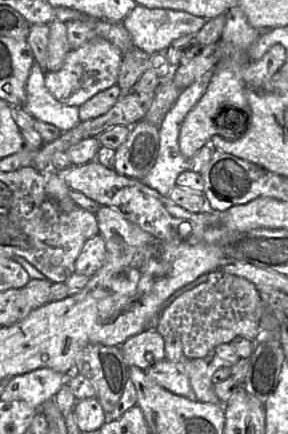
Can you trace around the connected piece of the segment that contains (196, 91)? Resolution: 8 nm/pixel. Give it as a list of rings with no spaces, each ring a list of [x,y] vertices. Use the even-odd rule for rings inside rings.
[[[215,67],[205,72],[193,84],[181,91],[177,101],[167,112],[159,125],[159,149],[156,162],[148,174],[141,180],[146,186],[155,189],[161,195],[167,197],[176,186],[178,175],[187,170],[187,159],[180,151],[178,137],[181,124],[188,112],[196,105],[208,88],[214,74]]]

